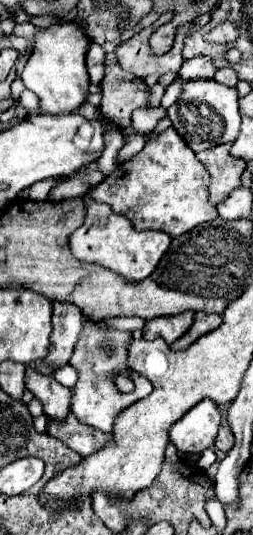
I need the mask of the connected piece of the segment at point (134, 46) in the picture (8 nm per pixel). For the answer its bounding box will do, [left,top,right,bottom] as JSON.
[117,20,183,78]

